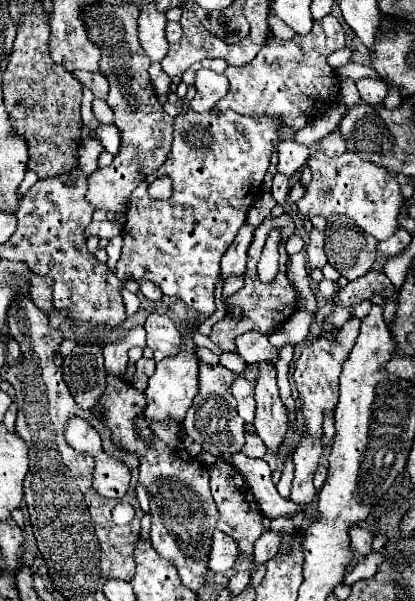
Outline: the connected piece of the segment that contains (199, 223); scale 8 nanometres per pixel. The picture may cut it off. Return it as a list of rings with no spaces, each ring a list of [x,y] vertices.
[[[187,110],[187,114],[179,114],[175,118],[171,154],[167,156],[165,166],[151,174],[169,176],[173,180],[173,194],[169,200],[151,200],[147,194],[151,176],[133,190],[129,210],[125,214],[127,222],[123,228],[123,252],[115,268],[117,278],[123,282],[131,278],[147,278],[157,284],[165,296],[177,296],[189,308],[213,314],[217,310],[215,284],[221,256],[237,236],[239,228],[247,224],[247,212],[257,200],[269,168],[269,154],[279,144],[279,126],[281,122],[277,118],[251,118],[233,110],[225,110],[221,114],[215,114],[213,110],[201,114]]]

